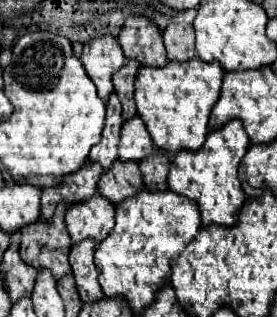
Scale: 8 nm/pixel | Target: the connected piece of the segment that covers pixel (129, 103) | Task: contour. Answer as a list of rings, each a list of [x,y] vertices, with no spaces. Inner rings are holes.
[[[126,63],[118,75],[114,75],[114,91],[122,103],[122,119],[128,121],[136,117],[134,111],[134,81],[138,75],[138,63]]]

